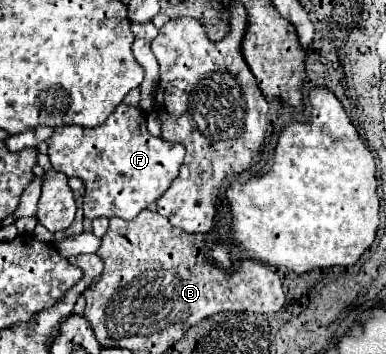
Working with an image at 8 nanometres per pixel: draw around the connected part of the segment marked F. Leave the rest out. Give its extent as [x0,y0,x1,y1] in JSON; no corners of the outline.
[46,103,184,219]

